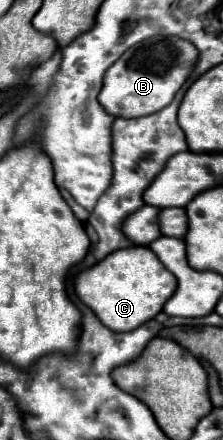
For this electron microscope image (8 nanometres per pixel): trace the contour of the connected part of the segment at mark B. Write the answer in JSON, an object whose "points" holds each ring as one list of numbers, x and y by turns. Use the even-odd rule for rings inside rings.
{"points":[[153,36,133,46,105,72,99,102,109,114,119,118,137,118,149,116,151,112,159,112,173,100,177,90,185,84,197,60,199,52,189,40,177,36]]}

